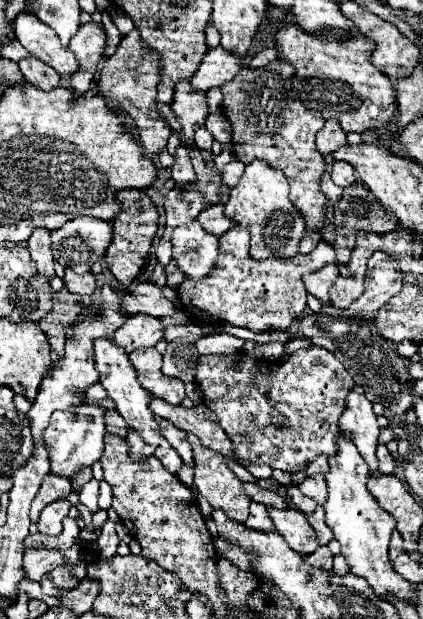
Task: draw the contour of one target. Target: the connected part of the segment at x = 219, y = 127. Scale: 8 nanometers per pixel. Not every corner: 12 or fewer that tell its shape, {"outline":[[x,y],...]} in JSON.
{"outline":[[210,113],[206,129],[220,145],[228,145],[232,131],[222,113]]}

